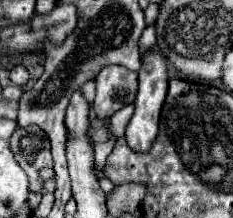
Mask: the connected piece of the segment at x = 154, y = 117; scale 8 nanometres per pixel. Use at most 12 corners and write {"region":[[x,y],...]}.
{"region":[[148,49],[138,69],[138,97],[126,127],[134,151],[158,135],[168,91],[168,61]]}

